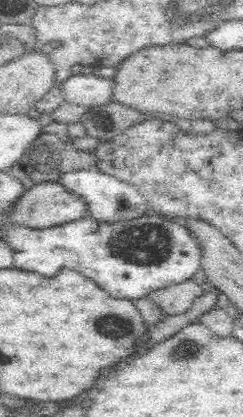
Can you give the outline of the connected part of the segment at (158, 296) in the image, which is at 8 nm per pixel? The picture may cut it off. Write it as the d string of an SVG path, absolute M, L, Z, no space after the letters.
M185 280L179 284L151 290L147 298L162 308L168 316L171 316L185 312L191 306L192 300L202 293L203 288L192 280Z

